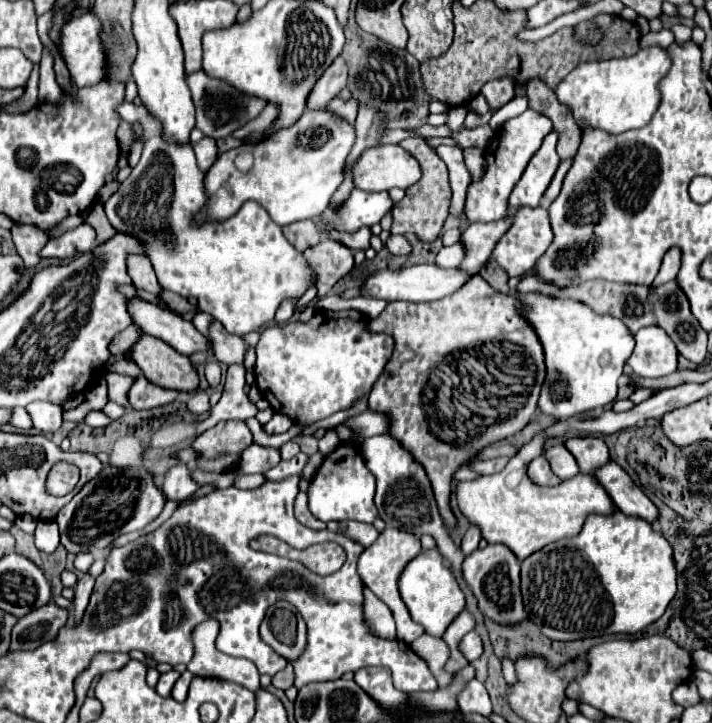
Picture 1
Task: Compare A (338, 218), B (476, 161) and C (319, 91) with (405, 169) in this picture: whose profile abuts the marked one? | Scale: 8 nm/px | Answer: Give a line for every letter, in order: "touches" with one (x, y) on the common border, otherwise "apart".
A: touches (370, 191)
B: apart
C: apart

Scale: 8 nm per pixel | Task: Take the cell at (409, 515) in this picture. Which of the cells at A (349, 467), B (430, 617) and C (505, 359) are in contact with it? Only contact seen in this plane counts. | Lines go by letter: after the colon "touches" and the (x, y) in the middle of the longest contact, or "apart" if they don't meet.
A: touches (374, 477)
B: touches (443, 558)
C: touches (426, 475)

